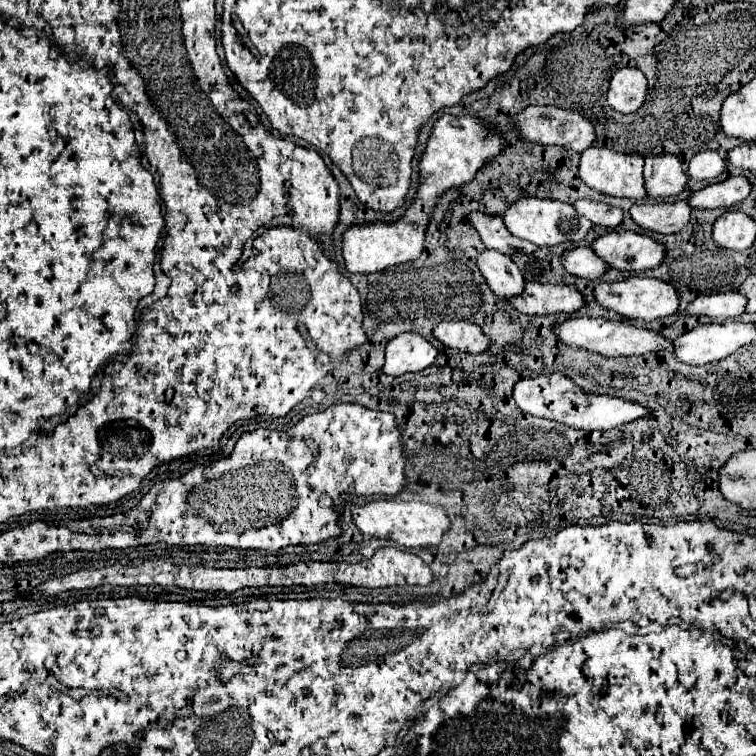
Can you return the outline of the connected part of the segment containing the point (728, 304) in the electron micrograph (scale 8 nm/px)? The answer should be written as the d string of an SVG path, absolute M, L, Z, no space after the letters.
M737 291L729 293L713 293L713 295L701 295L697 297L689 307L687 315L693 317L723 317L733 319L745 311L745 297Z

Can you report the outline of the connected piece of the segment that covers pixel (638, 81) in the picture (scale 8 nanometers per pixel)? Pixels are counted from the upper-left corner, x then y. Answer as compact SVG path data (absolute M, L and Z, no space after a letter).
M635 67L617 69L607 91L609 105L619 113L635 113L647 95L647 79Z

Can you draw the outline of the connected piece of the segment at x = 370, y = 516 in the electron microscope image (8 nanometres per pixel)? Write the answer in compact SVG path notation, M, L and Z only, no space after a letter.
M373 501L367 505L355 505L351 509L353 523L365 537L381 537L391 539L405 547L427 547L437 545L441 535L449 529L449 517L445 509L429 503L413 503L413 501Z

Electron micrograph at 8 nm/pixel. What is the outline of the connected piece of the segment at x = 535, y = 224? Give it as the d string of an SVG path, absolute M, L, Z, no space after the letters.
M521 197L501 215L505 227L519 239L527 239L539 247L557 245L563 241L581 241L593 223L573 209L573 205L557 199L539 199L539 197Z

